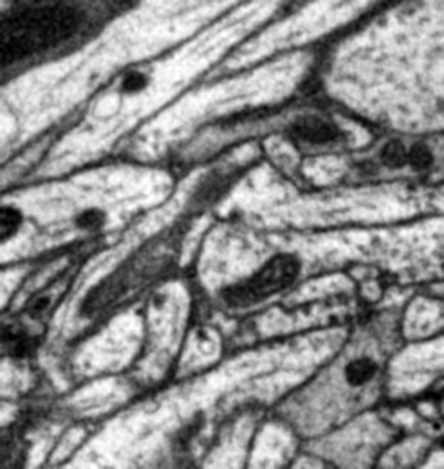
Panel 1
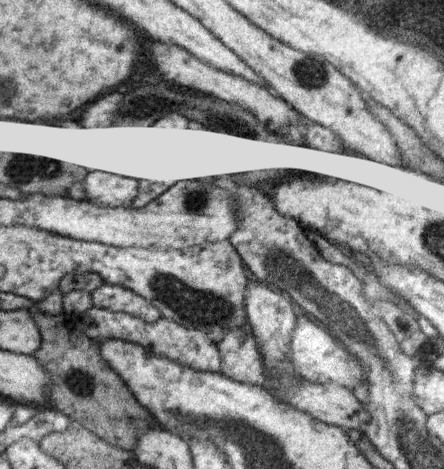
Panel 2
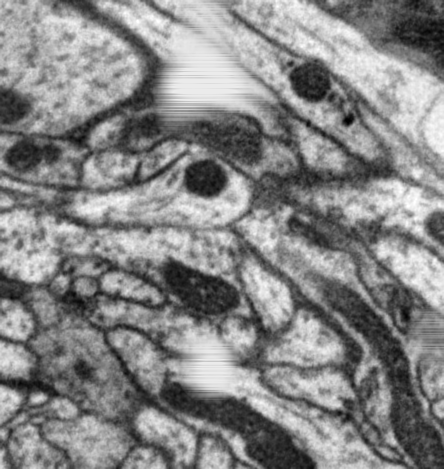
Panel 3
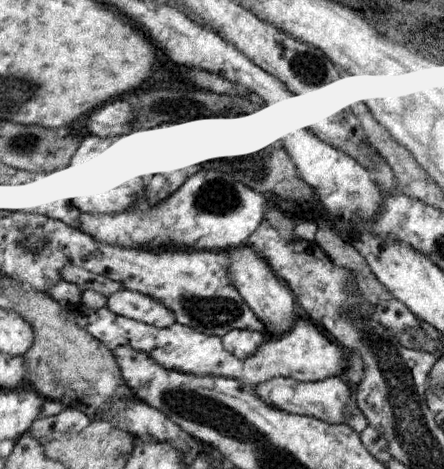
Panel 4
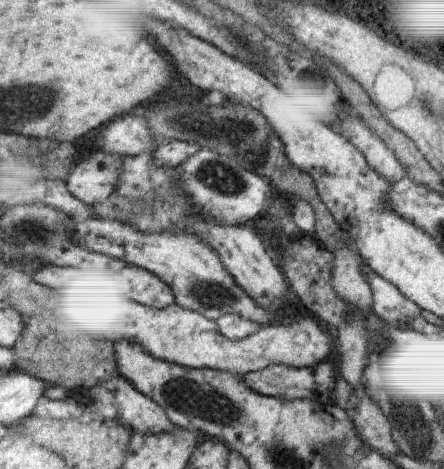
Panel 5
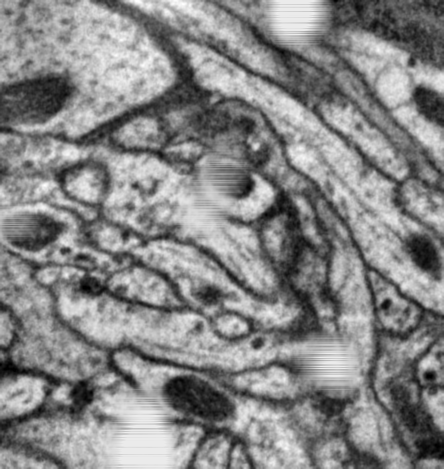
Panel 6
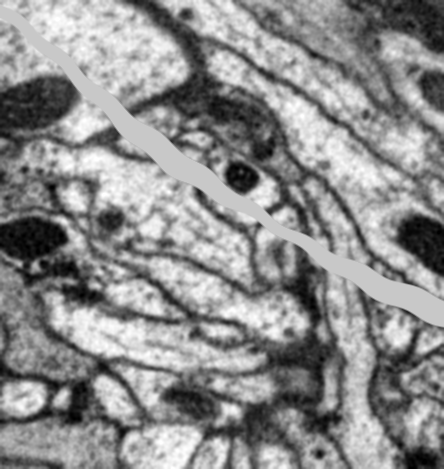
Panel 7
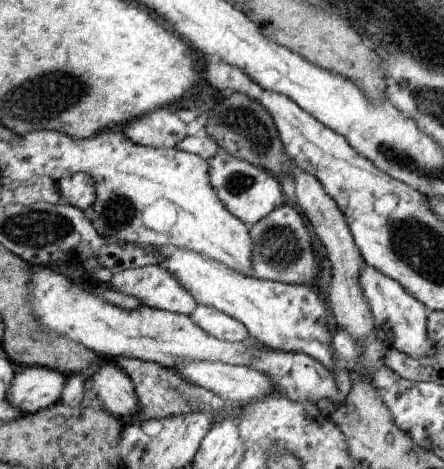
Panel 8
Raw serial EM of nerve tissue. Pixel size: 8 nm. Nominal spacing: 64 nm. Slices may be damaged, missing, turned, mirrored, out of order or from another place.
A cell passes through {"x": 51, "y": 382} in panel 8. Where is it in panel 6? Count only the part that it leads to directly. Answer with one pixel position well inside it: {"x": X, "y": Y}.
{"x": 17, "y": 395}

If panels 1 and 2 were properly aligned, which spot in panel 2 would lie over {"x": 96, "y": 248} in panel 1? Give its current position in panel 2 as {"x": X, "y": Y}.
{"x": 345, "y": 262}

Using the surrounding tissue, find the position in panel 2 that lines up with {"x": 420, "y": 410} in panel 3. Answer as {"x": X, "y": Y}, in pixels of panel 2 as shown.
{"x": 418, "y": 423}

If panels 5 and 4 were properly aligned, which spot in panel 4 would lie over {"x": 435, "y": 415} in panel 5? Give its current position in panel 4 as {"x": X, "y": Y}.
{"x": 438, "y": 428}

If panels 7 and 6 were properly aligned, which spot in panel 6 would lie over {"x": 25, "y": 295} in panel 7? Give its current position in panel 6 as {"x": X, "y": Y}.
{"x": 31, "y": 285}

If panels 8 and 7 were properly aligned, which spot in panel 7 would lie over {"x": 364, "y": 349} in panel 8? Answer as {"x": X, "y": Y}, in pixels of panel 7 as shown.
{"x": 358, "y": 359}

